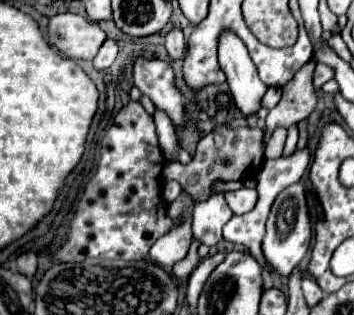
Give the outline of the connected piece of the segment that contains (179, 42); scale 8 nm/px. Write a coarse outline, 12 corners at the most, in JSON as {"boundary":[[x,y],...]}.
{"boundary":[[179,27],[165,37],[171,59],[179,59],[185,49],[185,37]]}

